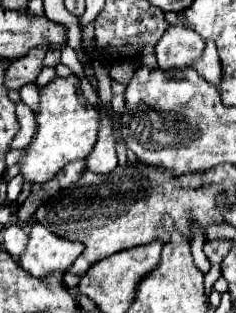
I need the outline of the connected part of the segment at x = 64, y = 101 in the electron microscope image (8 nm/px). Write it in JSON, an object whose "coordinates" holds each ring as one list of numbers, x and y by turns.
{"coordinates":[[69,75,57,77,41,89,41,113,37,115,39,127,31,145,25,149,23,159,19,161,19,171,27,181,47,183,67,163,85,159,93,151,99,131,99,111,83,97,79,85,81,79,77,75]]}

